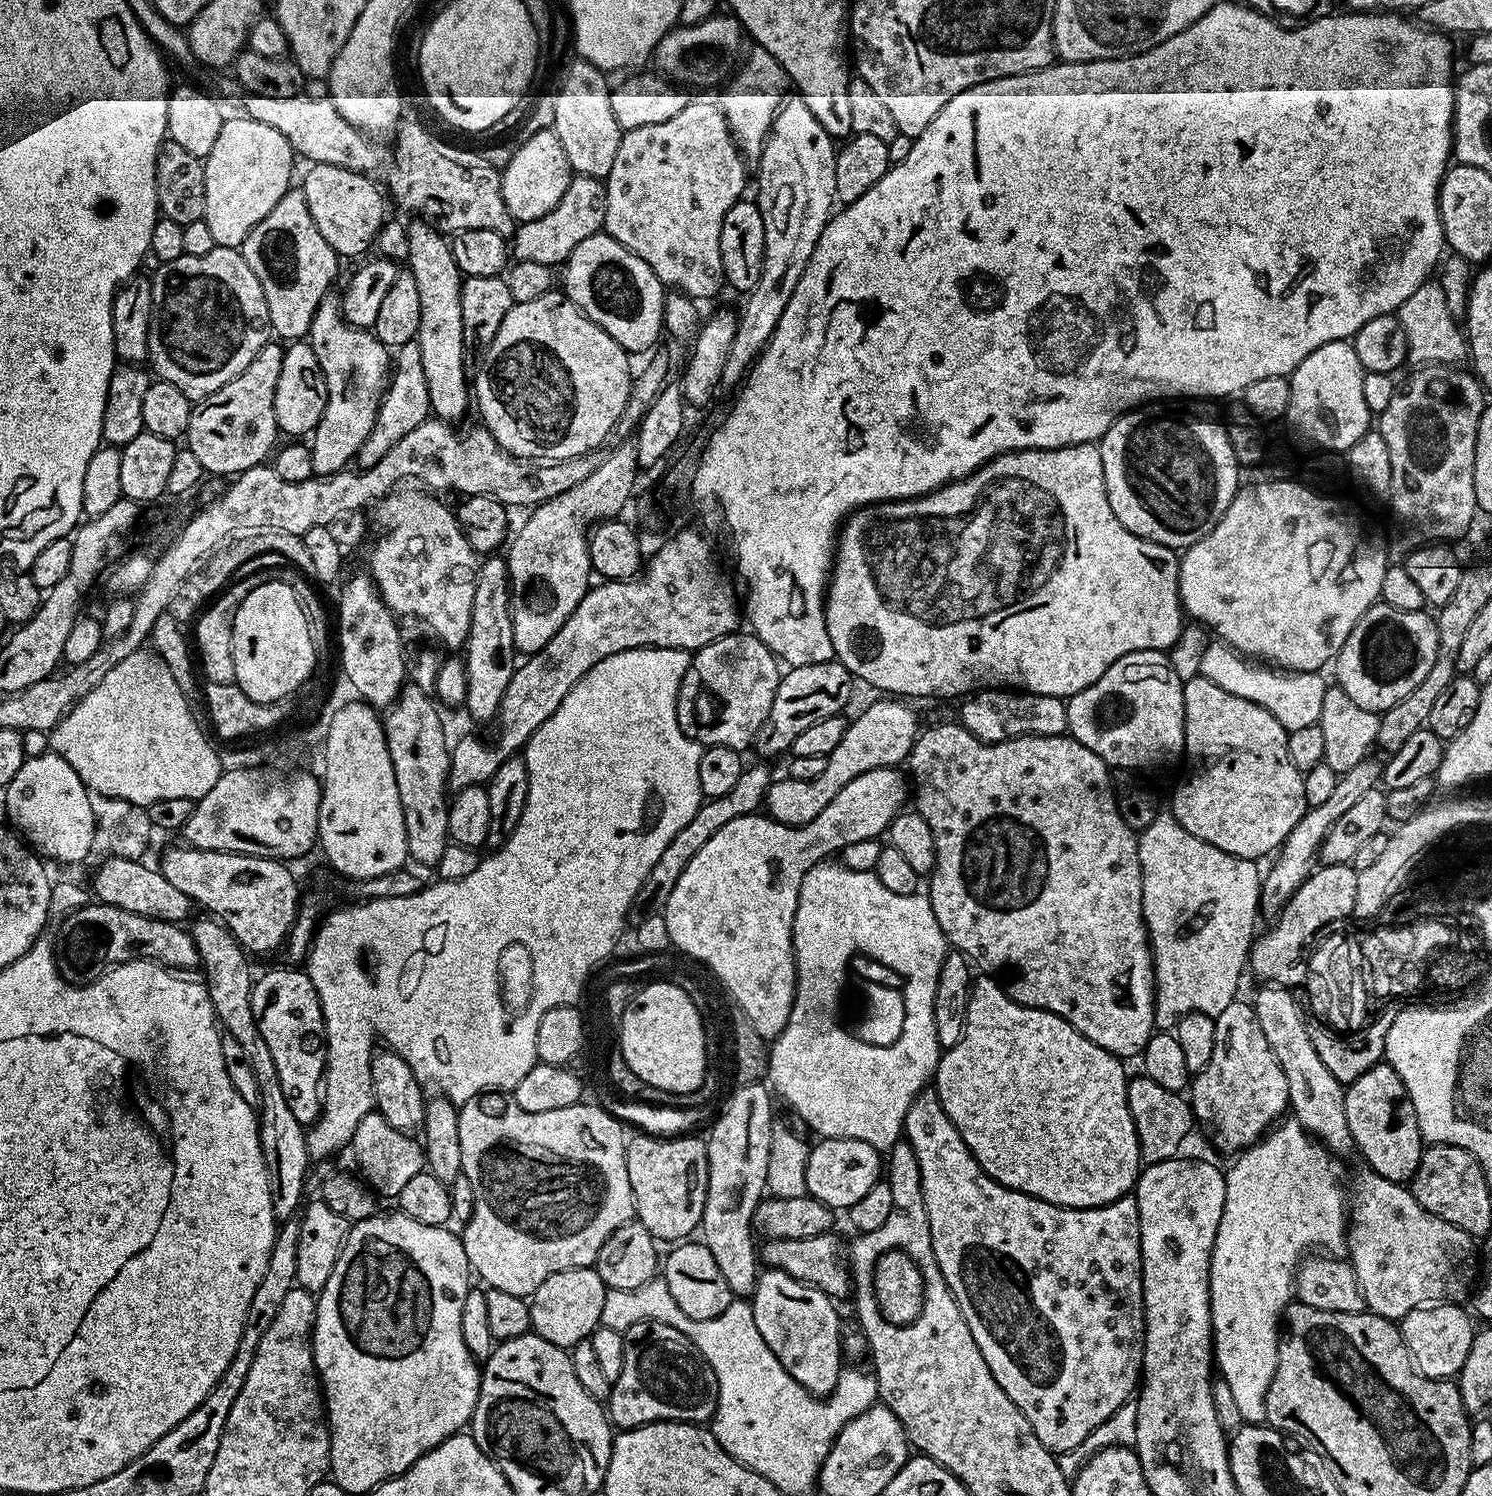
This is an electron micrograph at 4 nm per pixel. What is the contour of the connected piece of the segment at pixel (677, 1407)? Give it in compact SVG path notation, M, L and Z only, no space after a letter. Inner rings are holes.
M640 1320L624 1333L622 1374L606 1401L608 1419L617 1429L640 1428L660 1420L703 1425L716 1415L718 1378L706 1358L674 1326Z

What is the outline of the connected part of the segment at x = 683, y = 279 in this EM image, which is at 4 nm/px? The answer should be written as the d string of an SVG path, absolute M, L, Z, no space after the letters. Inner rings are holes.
M696 100L685 108L680 108L676 113L668 114L664 122L651 124L650 126L638 126L629 128L621 135L618 154L614 154L614 166L610 166L610 174L606 177L606 218L604 219L603 231L607 232L622 246L626 246L635 256L642 258L654 274L669 289L683 292L684 295L692 297L697 302L708 300L720 292L720 287L725 287L726 281L722 270L722 254L720 253L720 235L722 234L722 218L726 218L726 210L734 206L736 201L745 195L744 192L744 163L745 157L732 139L732 132L724 117L724 111L720 109L719 103L707 104L704 100Z

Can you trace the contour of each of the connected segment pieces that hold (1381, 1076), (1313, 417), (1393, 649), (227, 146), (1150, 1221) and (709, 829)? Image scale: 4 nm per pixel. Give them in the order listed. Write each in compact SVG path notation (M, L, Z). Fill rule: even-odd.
M1387 1062L1373 1063L1358 1079L1344 1089L1344 1109L1346 1122L1350 1126L1353 1145L1364 1155L1364 1160L1369 1169L1377 1172L1382 1178L1393 1180L1395 1184L1404 1184L1411 1181L1412 1175L1418 1170L1420 1156L1426 1147L1425 1141L1420 1139L1418 1118L1414 1114L1412 1099L1408 1096L1402 1078Z
M1348 340L1326 342L1314 354L1306 354L1290 377L1290 406L1286 424L1298 439L1313 440L1320 448L1347 453L1370 431L1373 413L1368 411L1363 393L1365 370Z
M1377 602L1358 618L1358 626L1350 630L1350 638L1346 638L1334 661L1335 683L1350 694L1351 700L1362 706L1362 710L1383 714L1402 702L1429 674L1438 654L1439 638L1435 619L1426 613L1398 610Z
M237 115L237 120L225 119L222 134L214 142L214 150L203 157L206 178L206 210L204 221L214 234L214 242L221 248L239 249L244 240L278 206L278 202L293 187L292 160L294 153L290 142L266 126L266 122L250 120Z
M1173 1158L1147 1165L1134 1189L1140 1215L1140 1270L1144 1277L1144 1367L1136 1400L1135 1444L1142 1438L1160 1440L1160 1436L1180 1432L1184 1444L1196 1452L1196 1460L1204 1460L1204 1464L1225 1464L1228 1440L1212 1397L1214 1341L1208 1285L1212 1247L1226 1202L1225 1173L1219 1172L1208 1160L1184 1159Z
M756 762L760 764L752 764L747 769L741 771L738 782L734 782L734 786L730 786L719 794L713 800L705 799L701 803L700 809L694 814L694 818L686 826L682 828L668 844L666 851L658 863L655 864L653 875L659 877L664 876L665 885L672 885L676 882L681 874L681 870L688 864L690 858L694 856L702 848L706 841L709 840L721 829L726 822L730 822L734 818L742 818L750 816L761 811L762 805L765 803L768 795L768 788L772 785L774 773L767 768L767 763Z

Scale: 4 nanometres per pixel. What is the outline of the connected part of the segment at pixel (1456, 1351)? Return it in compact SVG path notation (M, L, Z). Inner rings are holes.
M1436 1302L1431 1306L1410 1310L1410 1314L1406 1314L1404 1319L1399 1321L1398 1327L1410 1350L1412 1360L1421 1374L1432 1380L1455 1377L1466 1362L1466 1354L1470 1354L1474 1335L1473 1317L1468 1317L1459 1307L1463 1308L1456 1302Z

